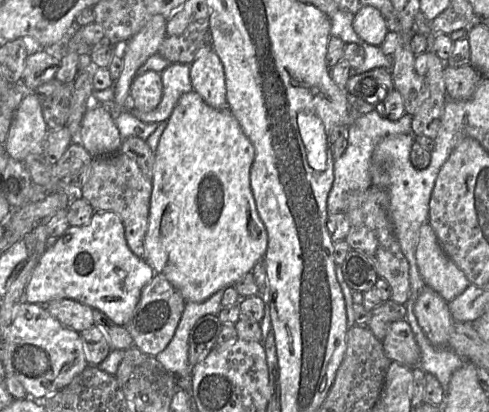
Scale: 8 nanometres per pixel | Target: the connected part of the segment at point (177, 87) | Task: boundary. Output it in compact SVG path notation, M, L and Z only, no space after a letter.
M173 63L161 73L163 95L159 105L151 112L135 110L131 104L127 107L132 114L145 123L167 121L180 97L193 91L190 80L190 64Z

